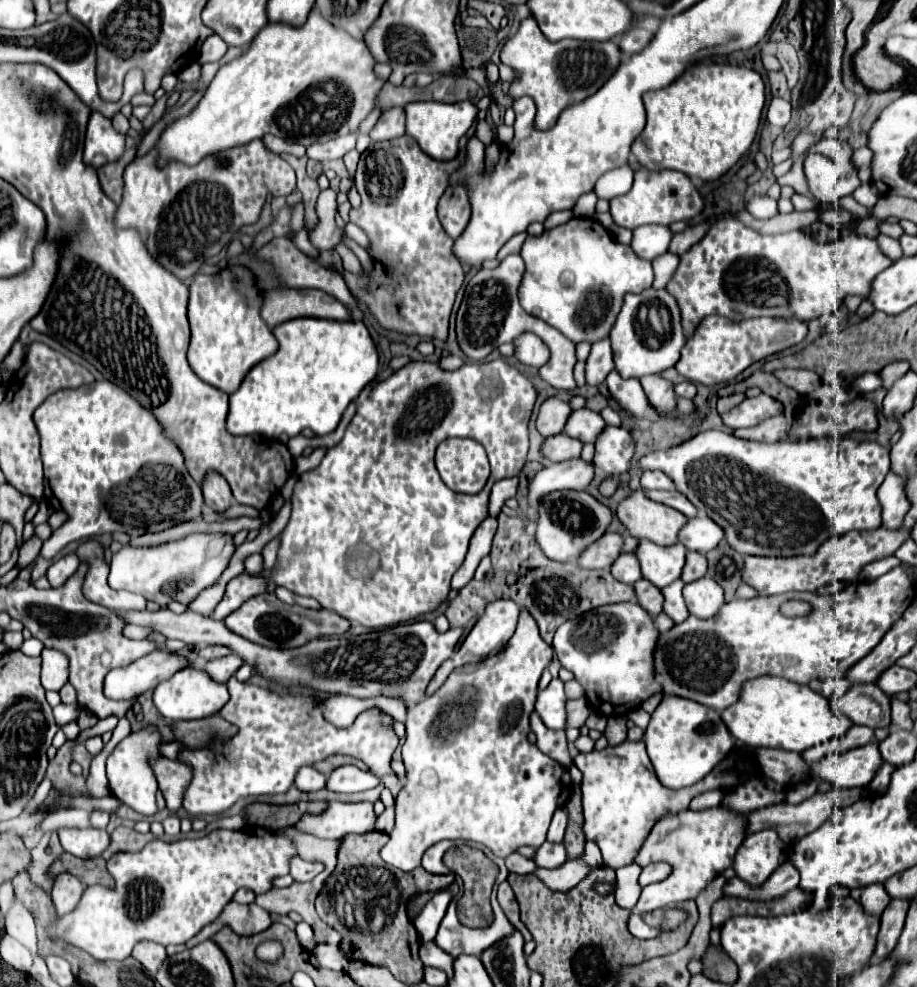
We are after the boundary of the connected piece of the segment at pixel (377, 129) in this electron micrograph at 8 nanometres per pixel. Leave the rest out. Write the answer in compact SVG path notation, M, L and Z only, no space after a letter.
M390 108L388 112L382 112L376 126L370 130L370 138L374 142L380 140L394 140L406 134L406 118L404 108Z

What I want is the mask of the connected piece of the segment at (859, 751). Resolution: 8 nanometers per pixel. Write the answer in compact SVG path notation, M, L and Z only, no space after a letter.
M870 742L844 754L826 756L814 766L814 774L838 788L864 788L874 780L882 764L878 744Z

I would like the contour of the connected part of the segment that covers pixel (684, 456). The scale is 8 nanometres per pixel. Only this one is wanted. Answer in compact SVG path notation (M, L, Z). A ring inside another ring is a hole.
M706 430L688 442L670 448L652 452L640 458L644 470L662 470L670 476L682 492L682 480L686 480L686 496L696 504L704 504L706 514L726 532L728 544L740 554L766 556L766 558L790 558L790 556L812 556L832 536L842 536L852 530L876 530L882 522L882 508L876 498L876 490L890 472L888 448L878 442L854 440L854 438L818 438L802 442L750 442L724 434L718 430Z

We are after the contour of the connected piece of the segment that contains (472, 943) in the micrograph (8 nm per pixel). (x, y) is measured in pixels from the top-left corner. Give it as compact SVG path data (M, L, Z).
M500 859L497 862L499 868L499 874L496 878L495 885L491 895L491 906L494 913L494 922L492 926L484 928L484 930L472 930L472 928L464 928L458 919L457 914L457 902L463 894L463 885L460 884L460 891L457 897L454 897L450 906L448 906L448 912L438 928L438 934L434 938L434 942L444 950L448 952L452 958L458 958L462 954L470 954L470 956L482 956L484 948L490 948L490 944L496 944L504 938L508 938L512 932L514 932L514 926L508 922L508 918L504 916L504 912L501 909L497 901L497 889L498 883L502 883L508 877L503 874L503 861Z

